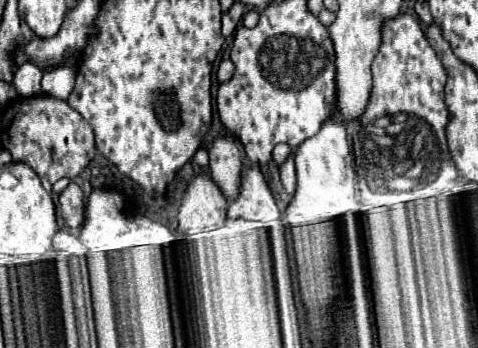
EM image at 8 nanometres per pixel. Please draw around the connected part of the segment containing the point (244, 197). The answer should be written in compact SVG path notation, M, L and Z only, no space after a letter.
M251 167L241 181L239 197L227 209L229 217L245 221L271 221L279 219L277 203L267 187L265 177L257 167Z

